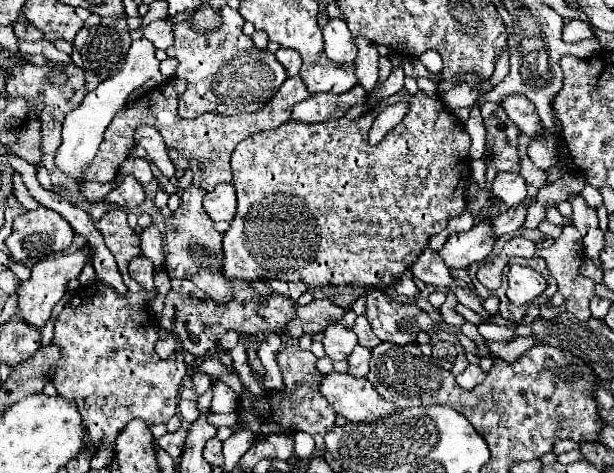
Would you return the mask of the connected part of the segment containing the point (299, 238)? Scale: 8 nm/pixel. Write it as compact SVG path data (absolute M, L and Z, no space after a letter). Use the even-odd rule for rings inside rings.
M400 89L400 93L380 101L374 109L364 113L362 117L350 121L346 117L336 121L324 121L324 123L302 123L290 119L288 123L282 123L278 129L254 133L254 137L248 137L246 141L240 141L232 153L232 185L236 189L238 197L238 209L236 217L230 223L230 229L224 235L224 267L222 273L226 273L228 279L246 279L246 281L258 281L258 279L282 279L282 281L304 281L310 289L324 287L324 285L394 285L400 281L400 275L412 269L414 261L420 257L420 253L428 247L428 241L432 235L440 233L446 223L452 217L458 217L466 207L466 183L468 183L468 147L470 139L462 127L460 121L450 113L450 109L440 99L430 99L426 93L410 95L406 89ZM408 101L408 113L404 119L388 131L388 135L378 143L370 145L368 131L374 123L374 119L384 111L386 107Z

